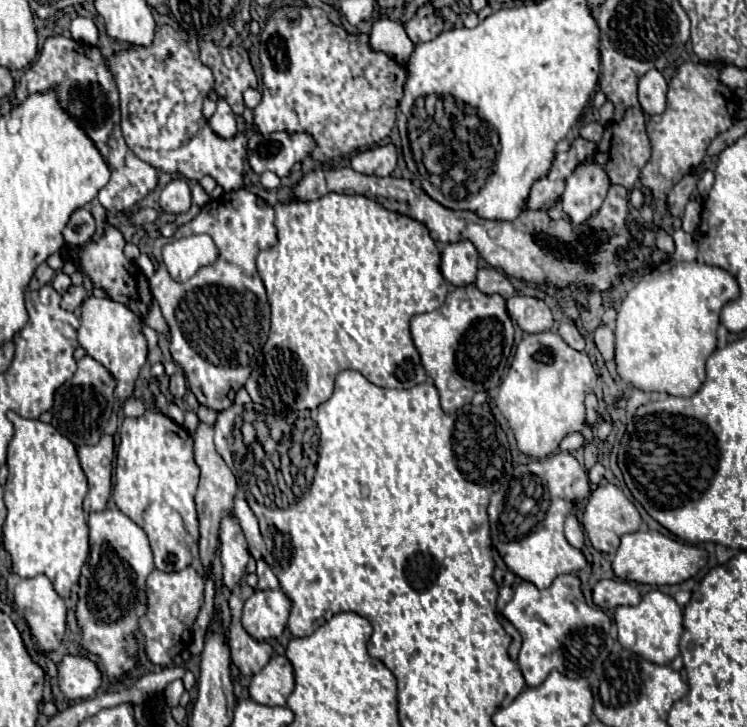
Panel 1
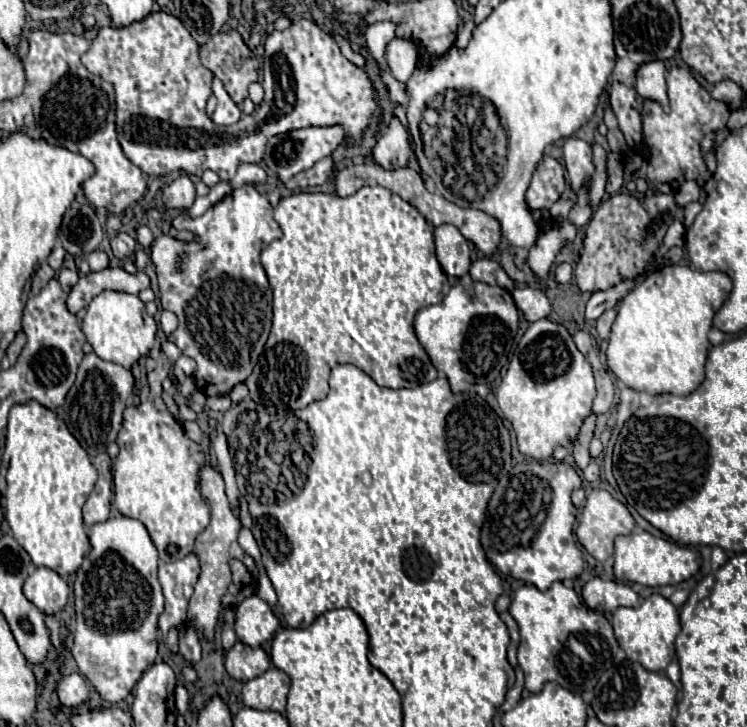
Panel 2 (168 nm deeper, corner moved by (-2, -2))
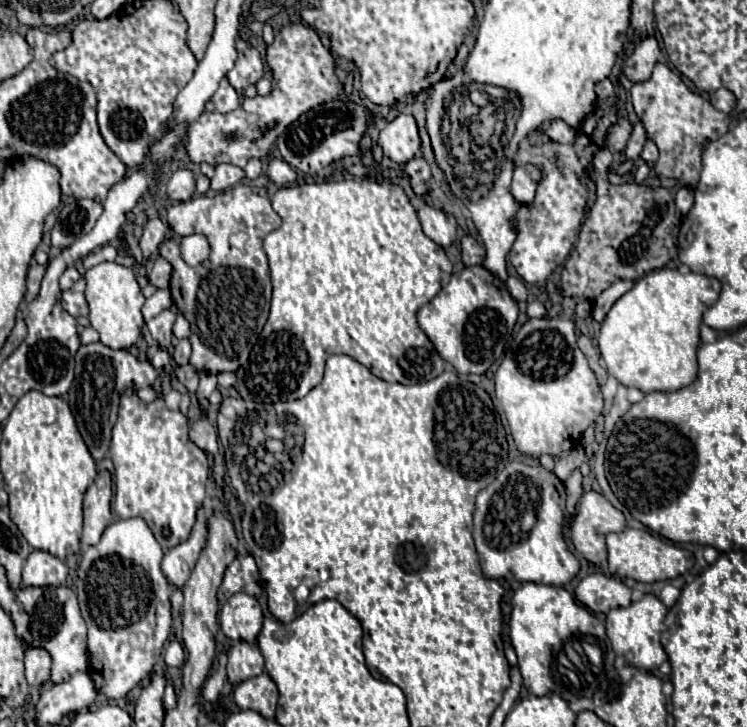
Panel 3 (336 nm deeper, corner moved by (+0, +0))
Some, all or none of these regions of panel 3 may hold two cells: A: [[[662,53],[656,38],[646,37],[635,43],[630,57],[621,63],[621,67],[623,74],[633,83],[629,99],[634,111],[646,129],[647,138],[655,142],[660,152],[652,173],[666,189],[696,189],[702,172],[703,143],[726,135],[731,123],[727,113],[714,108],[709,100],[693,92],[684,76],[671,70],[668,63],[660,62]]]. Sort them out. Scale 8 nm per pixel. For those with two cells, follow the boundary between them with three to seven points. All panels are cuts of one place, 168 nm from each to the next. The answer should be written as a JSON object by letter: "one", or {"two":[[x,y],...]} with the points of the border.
{"A":{"two":[[659,62],[654,66],[648,79],[633,83]]}}

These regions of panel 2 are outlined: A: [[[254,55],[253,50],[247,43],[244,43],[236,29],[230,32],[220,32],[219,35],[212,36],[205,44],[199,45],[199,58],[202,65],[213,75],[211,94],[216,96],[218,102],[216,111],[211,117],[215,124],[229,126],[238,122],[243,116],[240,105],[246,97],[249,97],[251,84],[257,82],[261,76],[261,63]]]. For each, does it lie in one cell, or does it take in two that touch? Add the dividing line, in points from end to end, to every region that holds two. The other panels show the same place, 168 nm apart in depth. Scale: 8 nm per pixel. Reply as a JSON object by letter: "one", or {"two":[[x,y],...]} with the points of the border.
{"A":{"two":[[213,77],[216,76],[219,79],[227,93],[239,105]]}}

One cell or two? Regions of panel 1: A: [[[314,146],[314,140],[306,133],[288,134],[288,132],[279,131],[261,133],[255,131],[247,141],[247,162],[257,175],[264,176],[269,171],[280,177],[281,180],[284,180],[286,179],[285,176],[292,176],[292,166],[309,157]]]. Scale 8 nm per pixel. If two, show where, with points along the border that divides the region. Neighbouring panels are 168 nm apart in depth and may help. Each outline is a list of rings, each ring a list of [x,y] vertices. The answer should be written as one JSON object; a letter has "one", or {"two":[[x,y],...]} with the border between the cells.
{"A":"one"}

